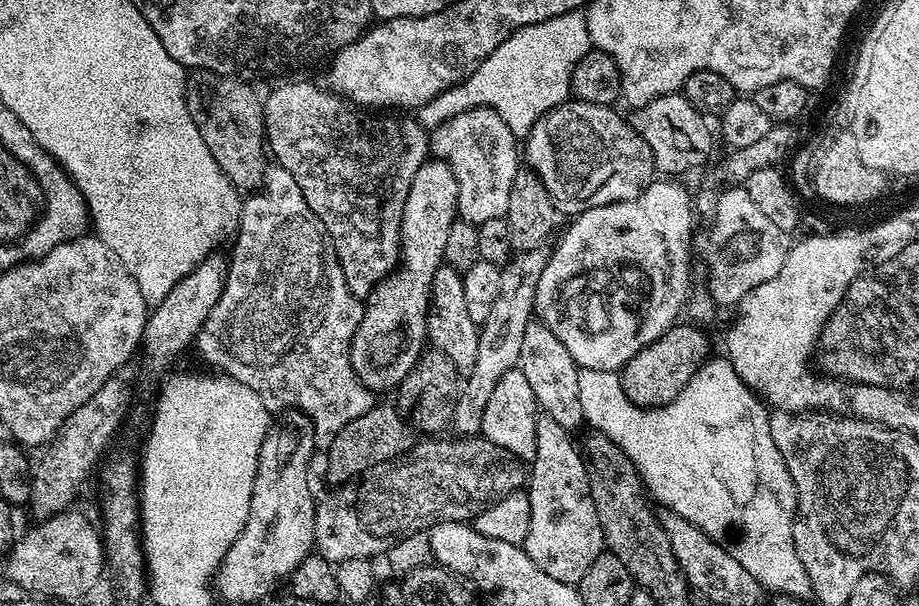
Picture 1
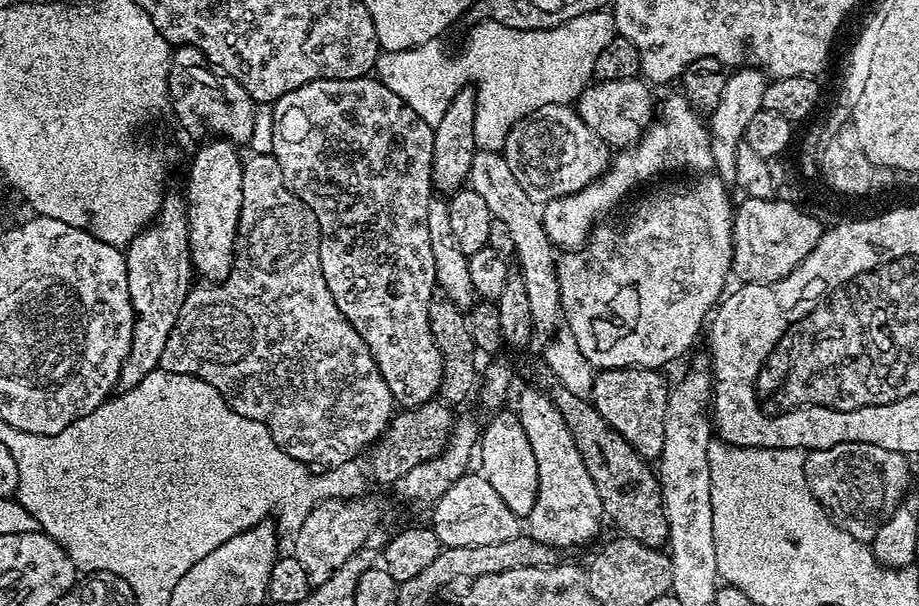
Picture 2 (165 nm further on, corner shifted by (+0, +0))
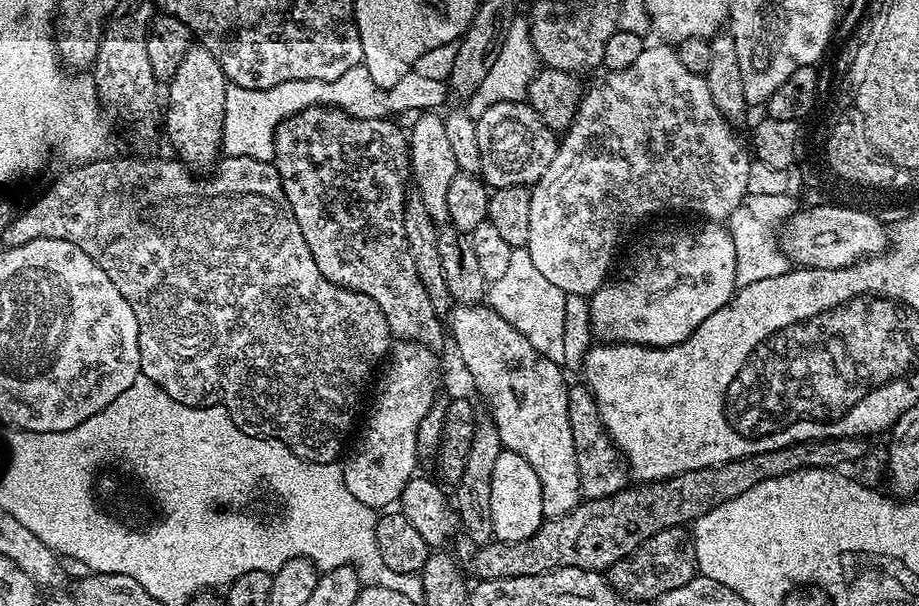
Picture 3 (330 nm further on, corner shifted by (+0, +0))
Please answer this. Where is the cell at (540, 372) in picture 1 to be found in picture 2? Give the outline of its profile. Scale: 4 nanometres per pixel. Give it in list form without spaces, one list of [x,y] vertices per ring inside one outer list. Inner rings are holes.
[[[478,150],[472,156],[467,183],[486,200],[492,219],[510,226],[510,238],[514,238],[514,256],[522,256],[524,269],[520,271],[526,282],[526,294],[530,300],[530,318],[535,331],[553,331],[552,323],[561,317],[560,287],[556,277],[557,249],[548,240],[544,229],[541,205],[532,201],[533,193],[510,170],[506,158],[500,152]]]

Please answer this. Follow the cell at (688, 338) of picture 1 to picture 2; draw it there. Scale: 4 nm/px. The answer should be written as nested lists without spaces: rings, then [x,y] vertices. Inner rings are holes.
[[[633,366],[631,368],[606,368],[597,371],[592,378],[592,390],[590,399],[596,406],[598,414],[606,423],[622,436],[638,455],[652,462],[657,459],[662,450],[664,441],[664,423],[666,422],[666,406],[668,405],[668,393],[670,391],[669,381],[660,377],[661,373],[655,368],[642,368]]]

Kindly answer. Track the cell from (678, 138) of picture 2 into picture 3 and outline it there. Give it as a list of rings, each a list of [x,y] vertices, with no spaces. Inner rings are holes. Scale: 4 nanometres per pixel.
[[[645,47],[644,53],[637,58],[634,66],[626,66],[626,70],[608,72],[601,84],[596,84],[589,92],[587,89],[583,93],[580,109],[559,141],[554,154],[554,162],[550,162],[550,166],[546,166],[546,174],[542,174],[539,182],[531,185],[530,238],[527,246],[530,250],[530,259],[534,261],[534,267],[546,279],[554,282],[554,286],[558,286],[558,290],[562,290],[564,295],[569,298],[575,298],[575,296],[591,297],[593,292],[597,292],[606,283],[610,276],[608,271],[612,268],[612,259],[615,258],[616,251],[619,250],[620,243],[624,240],[624,235],[631,228],[638,227],[643,220],[648,220],[651,216],[658,215],[659,212],[697,212],[698,215],[704,216],[700,218],[705,221],[724,222],[738,206],[743,196],[748,194],[747,178],[752,160],[745,141],[743,144],[736,137],[736,132],[732,129],[735,127],[730,123],[728,117],[720,113],[718,106],[714,106],[714,98],[710,98],[707,79],[686,70],[686,66],[682,66],[682,61],[678,59],[675,47],[660,47],[664,48]]]

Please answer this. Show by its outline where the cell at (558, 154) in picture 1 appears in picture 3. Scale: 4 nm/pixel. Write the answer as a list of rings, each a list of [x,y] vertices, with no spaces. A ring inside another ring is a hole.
[[[507,100],[490,106],[479,113],[476,133],[480,151],[479,175],[489,189],[537,184],[542,174],[546,174],[546,166],[554,162],[558,147],[557,133],[540,121],[540,115],[527,102]]]

